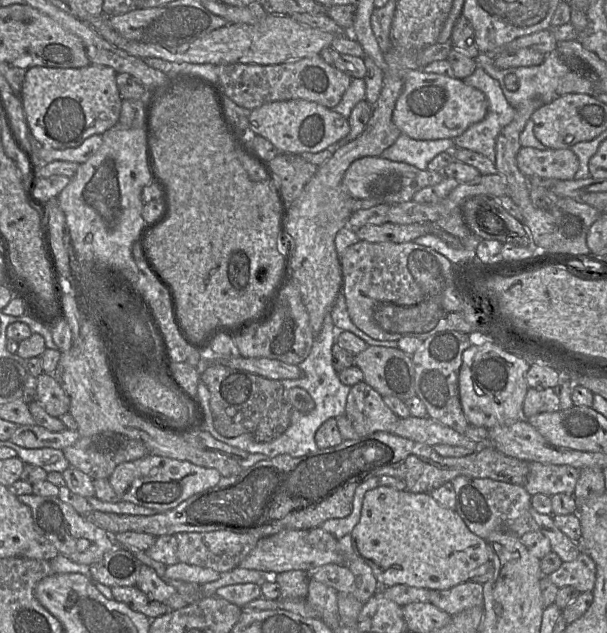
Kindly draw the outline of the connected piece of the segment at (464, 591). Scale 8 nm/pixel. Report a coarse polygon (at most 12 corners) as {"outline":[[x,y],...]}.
{"outline":[[466,581],[430,590],[429,602],[451,616],[483,607],[483,585]]}

